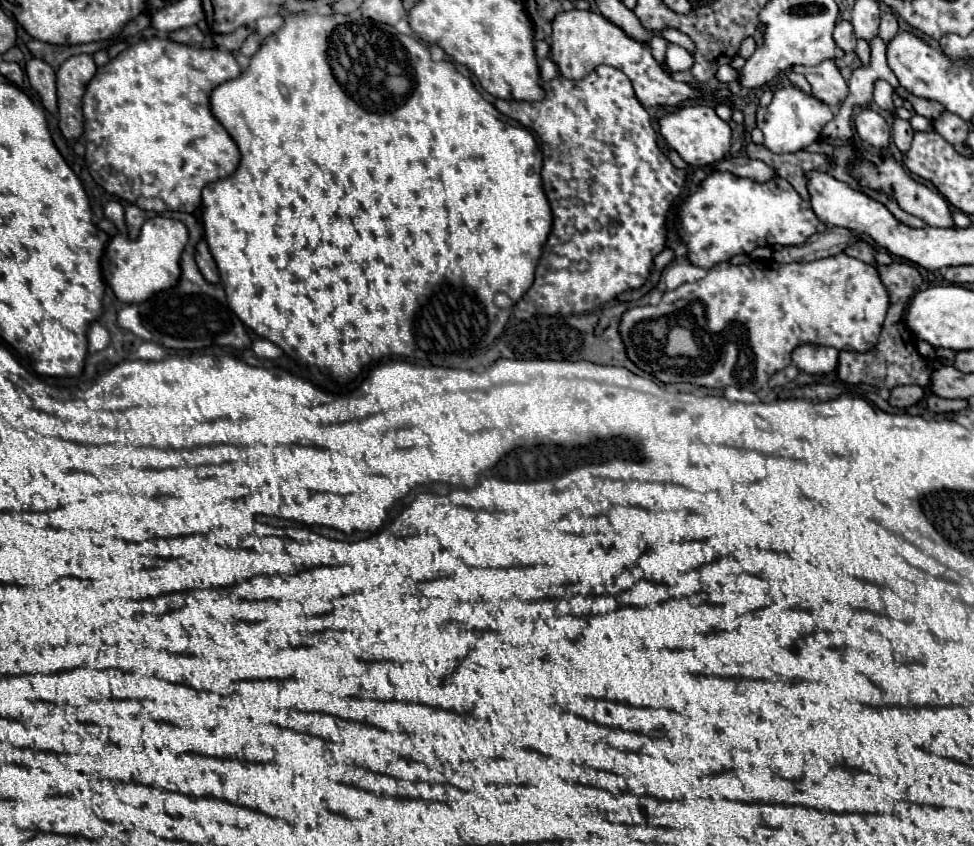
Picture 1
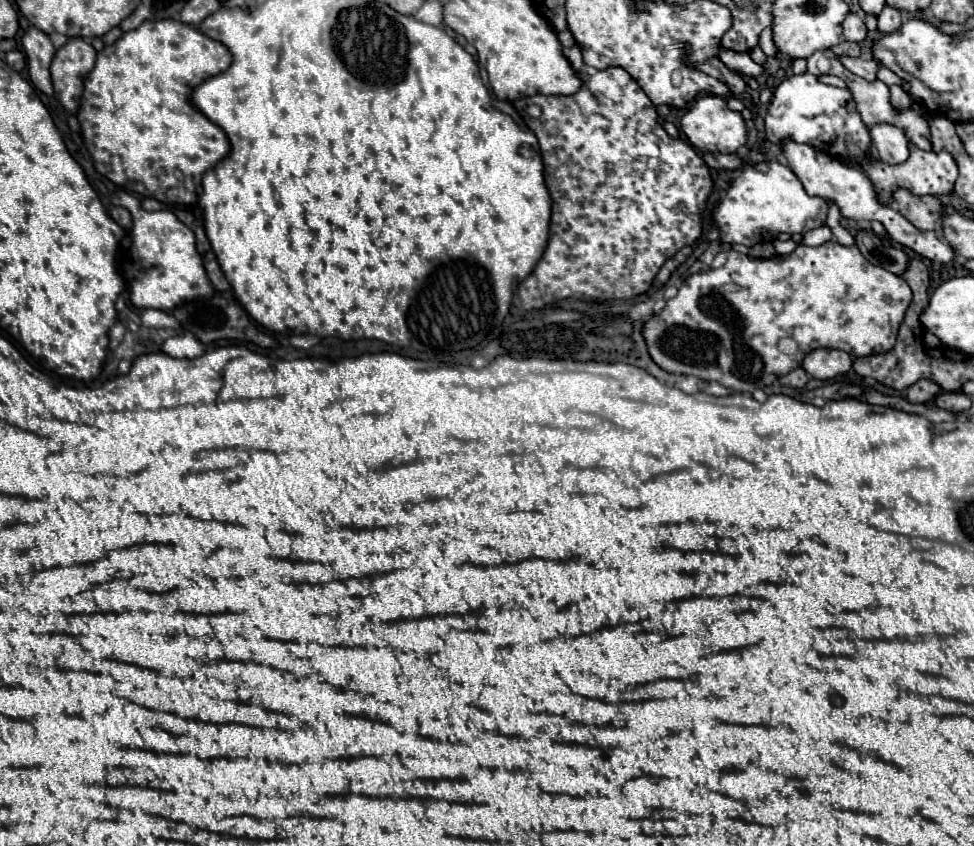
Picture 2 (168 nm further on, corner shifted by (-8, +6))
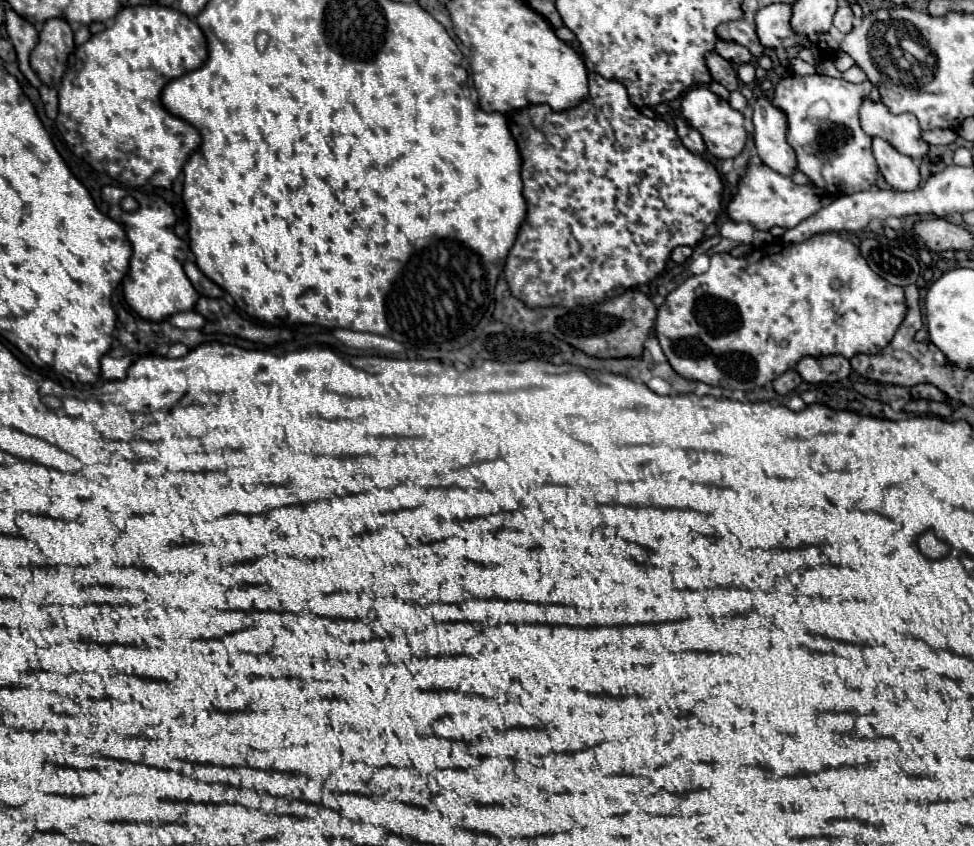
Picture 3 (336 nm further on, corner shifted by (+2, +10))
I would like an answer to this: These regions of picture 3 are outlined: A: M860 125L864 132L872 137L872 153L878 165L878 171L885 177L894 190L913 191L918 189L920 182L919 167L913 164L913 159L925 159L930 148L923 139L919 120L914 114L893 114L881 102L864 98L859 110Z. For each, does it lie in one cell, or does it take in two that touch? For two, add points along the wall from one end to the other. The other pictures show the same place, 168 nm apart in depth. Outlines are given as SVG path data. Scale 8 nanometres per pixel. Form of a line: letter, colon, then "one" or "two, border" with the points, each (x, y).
A: two, border (872, 137), (874, 135), (884, 137), (899, 151), (912, 159)

